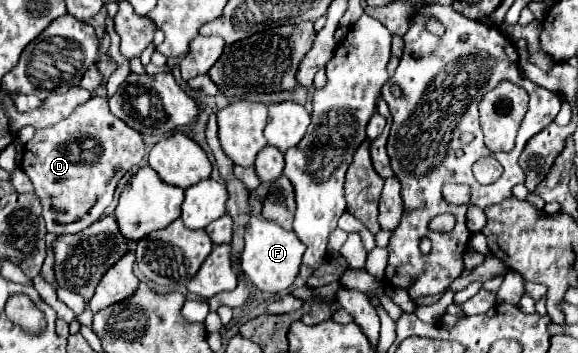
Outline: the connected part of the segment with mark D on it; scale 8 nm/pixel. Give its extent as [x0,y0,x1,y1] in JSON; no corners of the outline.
[21,96,145,236]

